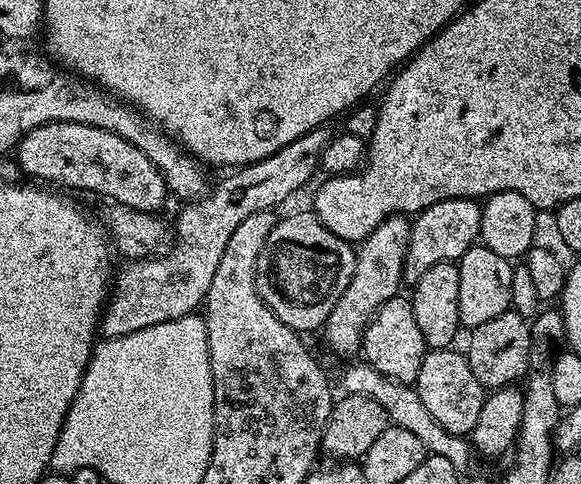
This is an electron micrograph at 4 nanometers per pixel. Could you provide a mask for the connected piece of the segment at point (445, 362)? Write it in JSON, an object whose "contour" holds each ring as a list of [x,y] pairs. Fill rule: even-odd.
{"contour":[[[452,347],[426,351],[419,366],[415,387],[423,406],[431,410],[431,418],[435,418],[435,422],[439,422],[443,430],[456,436],[468,437],[472,433],[475,421],[479,419],[479,410],[483,410],[487,390],[479,382],[479,378],[475,378],[468,355],[464,351],[453,351]]]}

